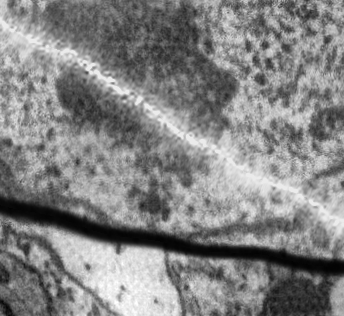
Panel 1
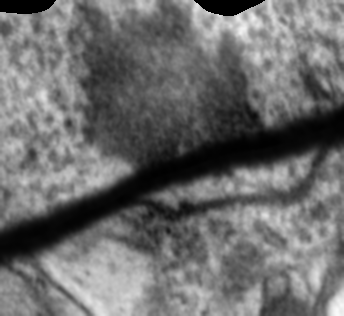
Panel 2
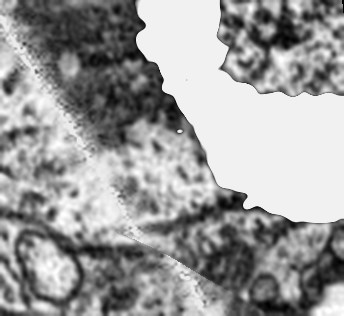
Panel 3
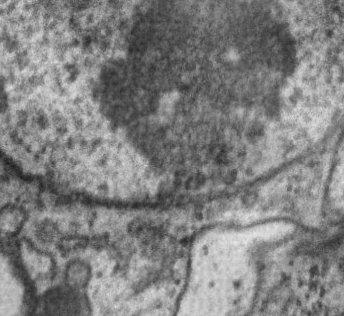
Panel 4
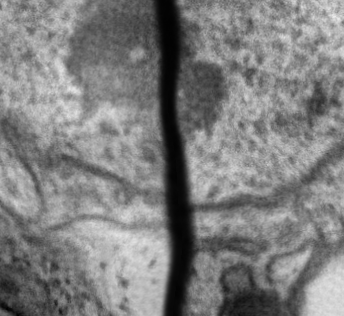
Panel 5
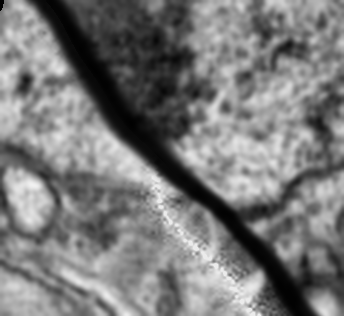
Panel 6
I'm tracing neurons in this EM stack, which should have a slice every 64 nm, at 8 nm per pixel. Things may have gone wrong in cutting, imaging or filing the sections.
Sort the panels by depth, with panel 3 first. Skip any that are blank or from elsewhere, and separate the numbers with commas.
3, 6, 2, 1, 5, 4

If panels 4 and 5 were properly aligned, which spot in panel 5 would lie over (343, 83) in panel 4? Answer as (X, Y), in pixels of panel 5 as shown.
(14, 81)

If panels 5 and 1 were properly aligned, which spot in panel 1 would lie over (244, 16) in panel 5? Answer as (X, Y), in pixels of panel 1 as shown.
(253, 18)

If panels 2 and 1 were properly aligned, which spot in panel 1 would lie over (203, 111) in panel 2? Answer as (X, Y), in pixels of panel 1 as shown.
(155, 59)

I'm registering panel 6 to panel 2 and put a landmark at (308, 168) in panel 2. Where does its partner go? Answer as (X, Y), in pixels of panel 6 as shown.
(281, 190)

